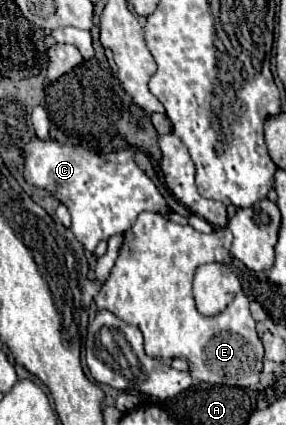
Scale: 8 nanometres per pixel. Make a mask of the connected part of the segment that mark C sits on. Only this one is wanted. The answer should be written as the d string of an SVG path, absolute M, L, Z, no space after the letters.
M37 135L25 145L25 161L23 161L23 177L31 187L45 189L49 195L57 197L71 215L71 231L77 237L77 241L85 247L85 251L93 253L99 241L107 241L113 235L123 235L133 227L135 219L143 211L153 211L161 215L169 215L171 207L167 205L165 197L157 189L157 185L151 181L151 177L145 175L145 171L135 163L133 151L119 149L113 153L101 153L95 145L85 145L75 137L65 137L65 141L57 139L39 139Z

